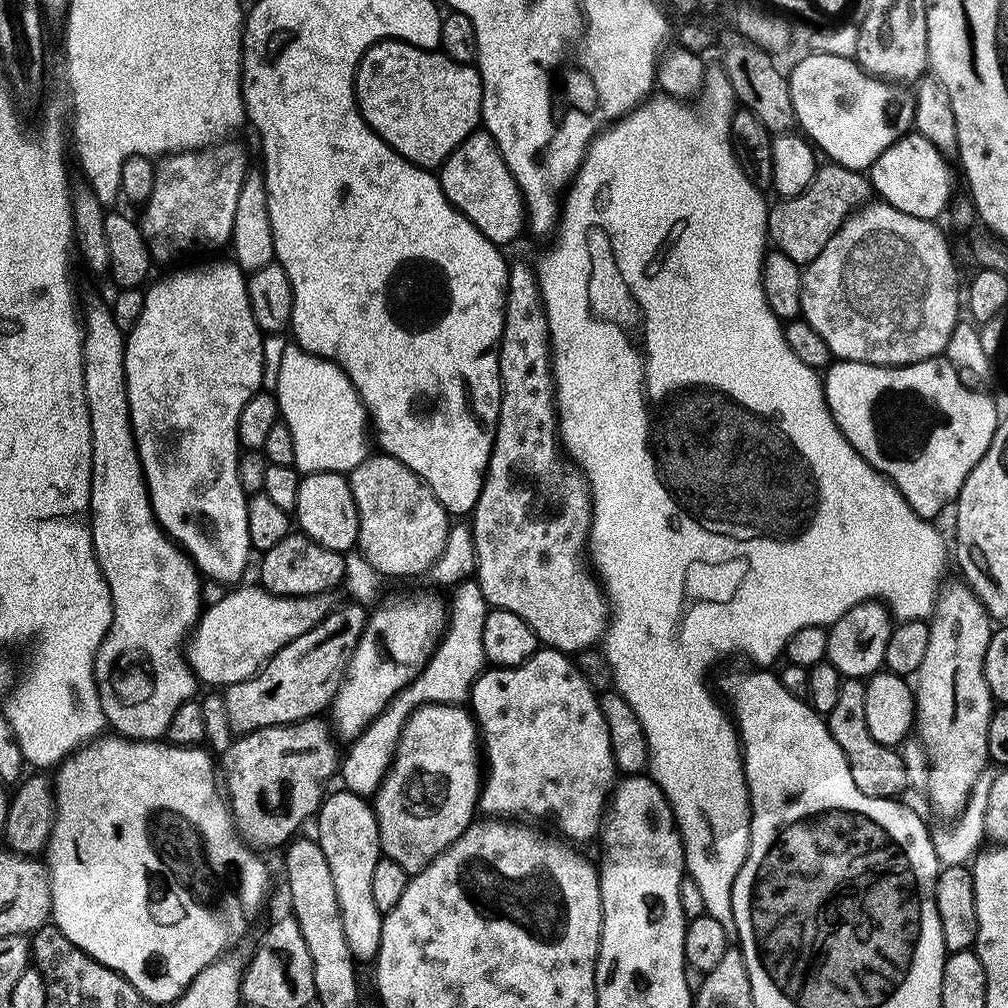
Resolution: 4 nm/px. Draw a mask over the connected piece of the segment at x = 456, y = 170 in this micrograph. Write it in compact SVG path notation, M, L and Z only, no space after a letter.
M489 132L469 134L440 165L438 179L448 201L492 244L505 246L526 232L524 195Z

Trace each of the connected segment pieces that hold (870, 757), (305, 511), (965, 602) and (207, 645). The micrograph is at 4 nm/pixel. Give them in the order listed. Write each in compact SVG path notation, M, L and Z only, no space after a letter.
M845 679L838 692L838 702L834 710L826 714L826 723L834 742L844 751L850 766L850 778L854 778L854 786L862 790L862 794L873 796L879 800L891 800L899 797L900 791L910 784L908 768L904 765L904 757L895 747L874 742L870 738L870 726L866 726L866 690L864 680Z
M309 472L301 475L294 520L299 531L326 546L326 550L351 553L351 548L355 549L358 544L359 512L351 493L349 477L342 472Z
M964 582L945 583L936 598L936 610L930 620L930 647L914 680L916 722L919 743L926 753L928 796L940 816L959 817L972 793L977 791L984 767L989 767L986 750L986 726L990 726L994 699L984 677L984 659L994 631L994 621L982 602Z
M236 586L203 611L190 636L190 667L201 685L227 686L255 676L272 656L306 634L330 611L329 597L276 596L265 588Z

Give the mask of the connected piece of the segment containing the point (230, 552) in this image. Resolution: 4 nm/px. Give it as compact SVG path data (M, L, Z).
M227 262L228 264L212 264L209 268L192 268L189 272L176 272L173 276L168 276L165 280L160 280L152 289L147 289L144 292L144 305L142 306L142 318L138 318L138 322L134 326L132 332L127 333L124 342L124 365L126 366L126 382L128 383L128 405L130 406L130 418L132 419L132 433L136 436L136 449L140 455L140 465L144 468L144 480L148 484L148 497L152 503L152 512L156 516L156 523L168 533L170 539L176 541L181 548L184 549L193 564L196 565L197 572L201 577L212 580L217 580L220 584L228 584L224 586L232 586L244 576L244 571L248 568L248 552L253 551L252 543L250 542L250 534L246 526L246 510L248 509L248 501L246 493L242 490L242 486L238 482L238 462L240 461L240 453L242 445L239 438L239 415L242 414L243 408L250 402L253 395L261 391L264 382L264 336L260 331L260 327L254 322L254 314L250 310L250 298L248 297L248 282L245 273L240 271L240 268L234 262Z

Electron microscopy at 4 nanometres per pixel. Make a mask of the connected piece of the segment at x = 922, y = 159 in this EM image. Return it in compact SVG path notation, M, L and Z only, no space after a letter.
M917 132L899 137L887 148L868 170L872 191L883 203L902 210L914 218L935 221L945 215L954 199L952 172L948 169L945 153L939 152L932 143Z

